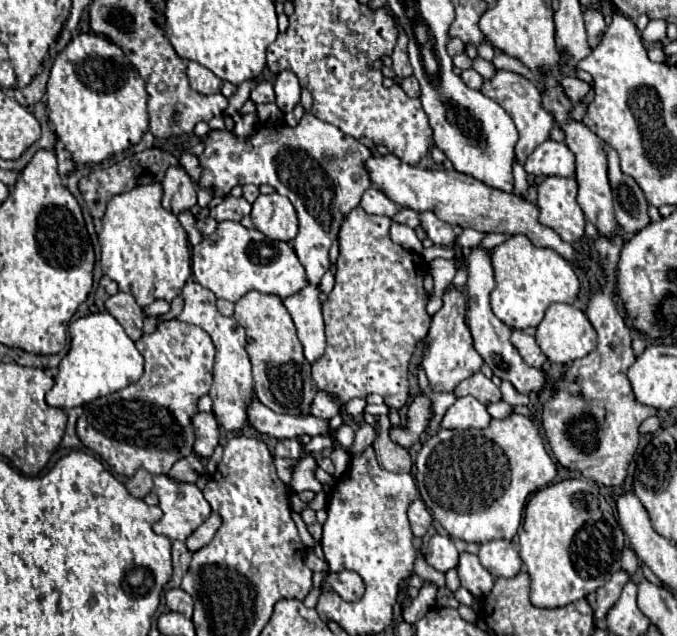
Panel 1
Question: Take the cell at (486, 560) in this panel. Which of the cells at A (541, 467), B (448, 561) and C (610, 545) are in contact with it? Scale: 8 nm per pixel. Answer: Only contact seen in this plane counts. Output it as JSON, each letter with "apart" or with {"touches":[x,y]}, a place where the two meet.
{"A":{"touches":[496,539]},"B":"apart","C":{"touches":[519,556]}}

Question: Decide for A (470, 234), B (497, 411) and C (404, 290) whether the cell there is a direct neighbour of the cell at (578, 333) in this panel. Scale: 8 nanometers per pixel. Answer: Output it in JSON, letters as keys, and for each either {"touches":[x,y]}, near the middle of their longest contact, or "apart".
{"A":"apart","B":"apart","C":"apart"}

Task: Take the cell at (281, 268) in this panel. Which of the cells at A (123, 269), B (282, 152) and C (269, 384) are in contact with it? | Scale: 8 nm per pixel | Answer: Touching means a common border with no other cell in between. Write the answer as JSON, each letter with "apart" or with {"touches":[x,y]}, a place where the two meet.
{"A":{"touches":[190,263]},"B":{"touches":[299,261]},"C":{"touches":[259,291]}}

